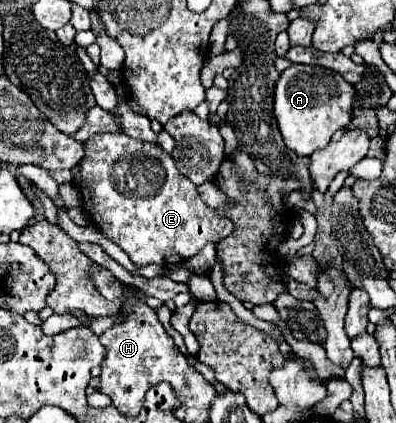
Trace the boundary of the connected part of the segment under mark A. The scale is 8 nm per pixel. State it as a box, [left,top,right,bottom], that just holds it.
[274,64,356,156]

